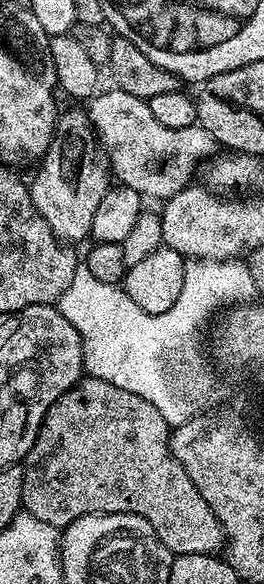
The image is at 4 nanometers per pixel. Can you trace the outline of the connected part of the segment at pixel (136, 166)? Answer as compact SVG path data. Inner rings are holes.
M116 86L110 89L88 101L87 119L109 161L112 175L146 197L154 196L158 202L170 200L179 190L189 187L189 175L196 170L197 164L198 168L204 165L218 151L217 141L198 123L183 126L183 130L170 130L155 122L148 100L135 98Z

